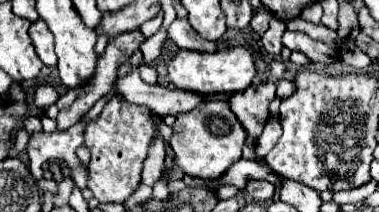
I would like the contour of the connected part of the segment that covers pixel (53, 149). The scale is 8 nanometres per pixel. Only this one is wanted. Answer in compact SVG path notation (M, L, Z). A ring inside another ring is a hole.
M78 122L72 128L64 132L52 132L52 134L32 134L32 140L26 148L30 158L30 170L36 178L36 172L40 172L44 162L64 160L70 170L76 186L80 189L87 187L88 171L76 155L76 148L84 144L84 130L86 124Z

